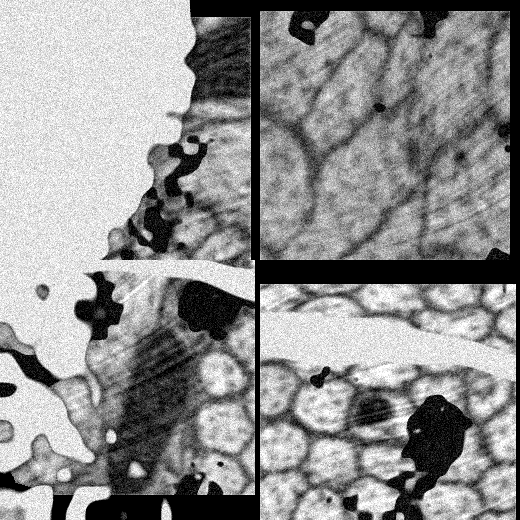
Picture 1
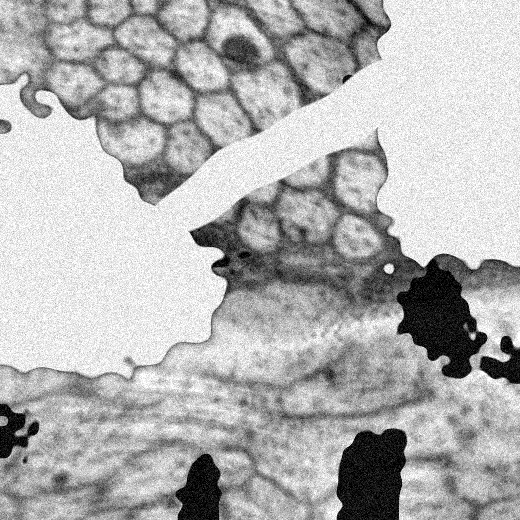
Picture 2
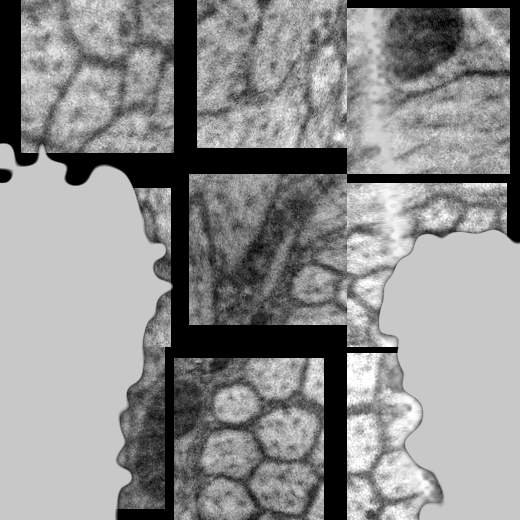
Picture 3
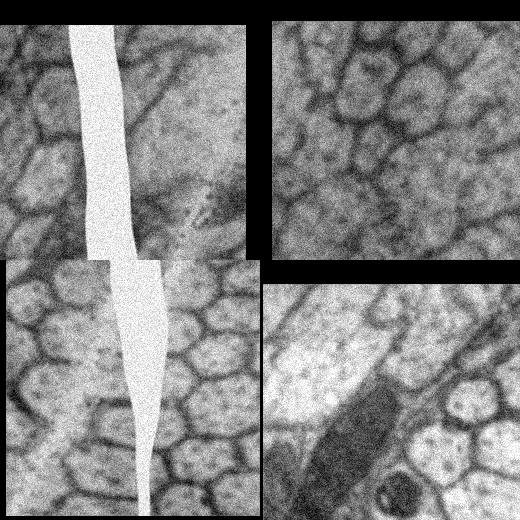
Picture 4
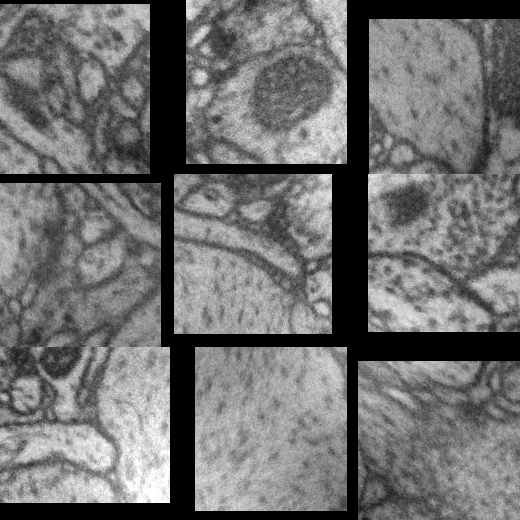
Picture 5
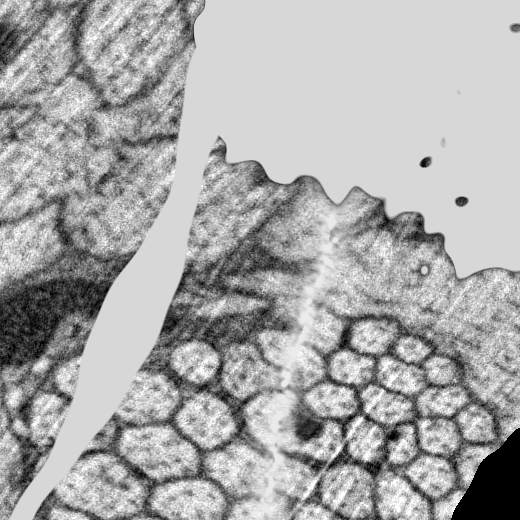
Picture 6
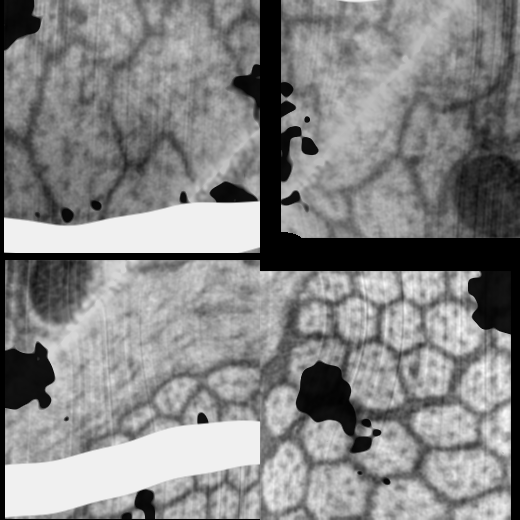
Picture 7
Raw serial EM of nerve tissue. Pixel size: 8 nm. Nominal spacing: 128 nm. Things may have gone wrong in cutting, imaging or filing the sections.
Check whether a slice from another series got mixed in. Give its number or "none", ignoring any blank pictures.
5

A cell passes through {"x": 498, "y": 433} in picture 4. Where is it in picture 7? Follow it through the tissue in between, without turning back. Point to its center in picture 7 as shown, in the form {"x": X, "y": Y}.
{"x": 326, "y": 433}

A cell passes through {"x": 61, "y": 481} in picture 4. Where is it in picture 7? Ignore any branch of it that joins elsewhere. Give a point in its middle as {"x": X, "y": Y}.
{"x": 411, "y": 508}

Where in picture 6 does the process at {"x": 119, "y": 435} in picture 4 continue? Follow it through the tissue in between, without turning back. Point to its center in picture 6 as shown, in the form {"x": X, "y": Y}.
{"x": 297, "y": 480}

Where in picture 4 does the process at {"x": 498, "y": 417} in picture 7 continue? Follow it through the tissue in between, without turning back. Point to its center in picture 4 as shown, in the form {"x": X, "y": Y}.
{"x": 196, "y": 461}

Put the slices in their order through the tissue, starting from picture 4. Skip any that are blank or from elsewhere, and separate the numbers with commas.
4, 2, 1, 3, 6, 7

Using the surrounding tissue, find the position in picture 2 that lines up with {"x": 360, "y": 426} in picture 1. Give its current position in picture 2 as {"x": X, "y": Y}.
{"x": 273, "y": 57}

